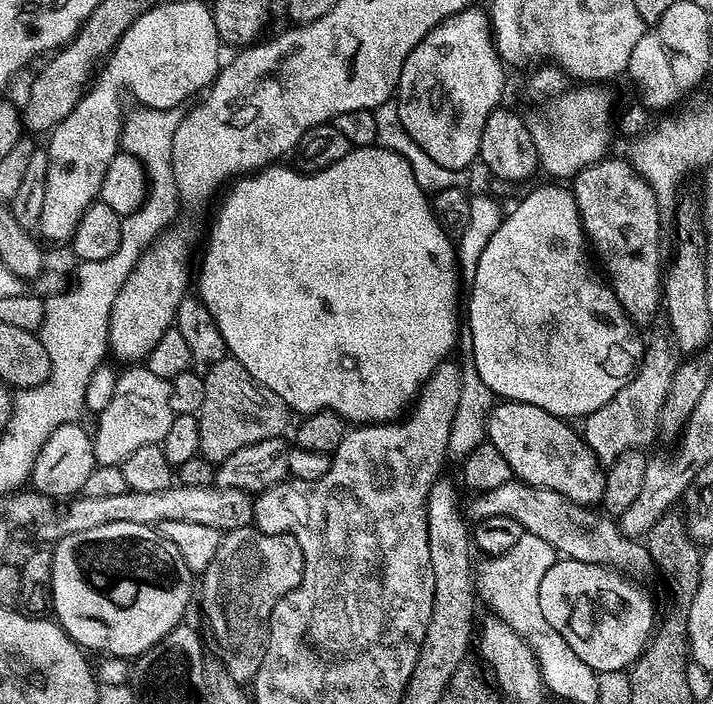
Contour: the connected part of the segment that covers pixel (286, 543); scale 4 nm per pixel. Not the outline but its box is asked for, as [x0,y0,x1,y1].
[198,526,304,686]

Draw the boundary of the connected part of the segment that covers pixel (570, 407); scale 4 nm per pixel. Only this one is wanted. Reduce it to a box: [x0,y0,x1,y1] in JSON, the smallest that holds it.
[466,182,645,418]

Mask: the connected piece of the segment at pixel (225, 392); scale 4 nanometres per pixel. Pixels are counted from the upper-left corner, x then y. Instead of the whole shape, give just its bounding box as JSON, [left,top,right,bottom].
[198,358,290,464]

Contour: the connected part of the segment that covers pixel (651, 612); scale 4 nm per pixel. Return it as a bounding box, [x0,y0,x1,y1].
[538,558,658,674]

